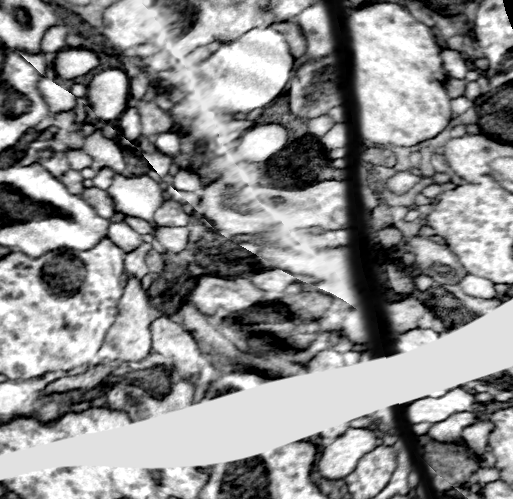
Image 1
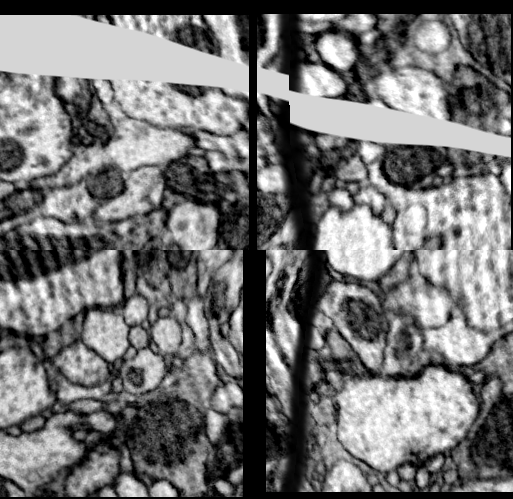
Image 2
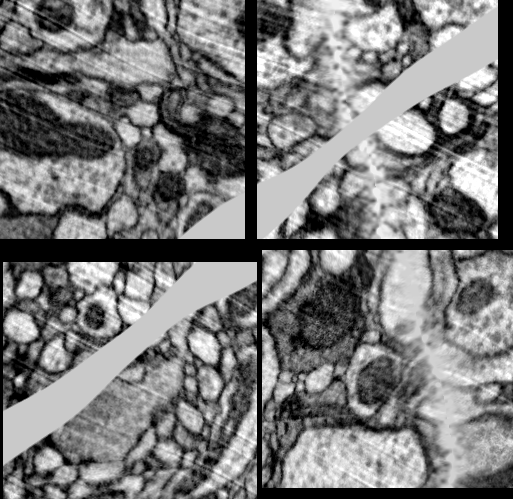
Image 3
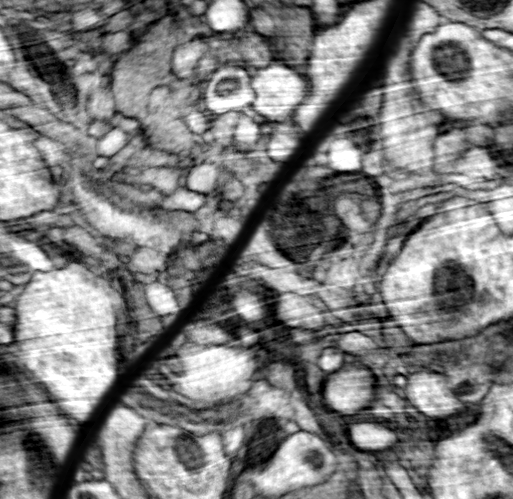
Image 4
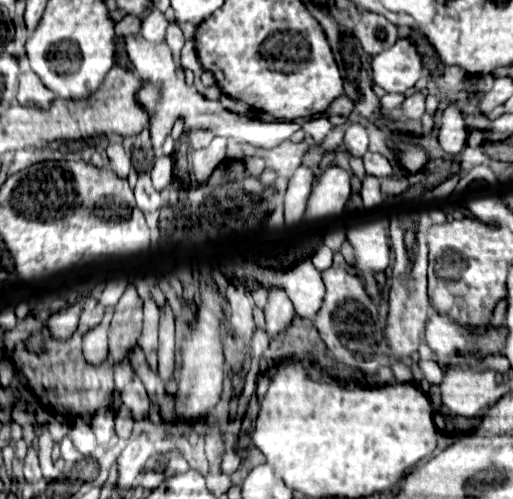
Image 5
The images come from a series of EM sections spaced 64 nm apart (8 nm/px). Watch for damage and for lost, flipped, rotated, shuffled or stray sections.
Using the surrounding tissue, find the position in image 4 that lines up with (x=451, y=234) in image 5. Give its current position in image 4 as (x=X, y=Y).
(x=218, y=457)

